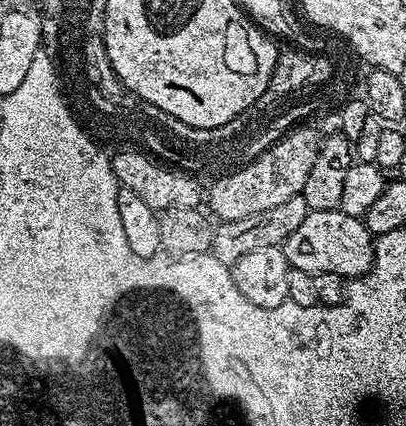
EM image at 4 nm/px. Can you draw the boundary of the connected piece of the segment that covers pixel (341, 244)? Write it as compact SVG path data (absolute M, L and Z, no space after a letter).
M340 209L331 211L311 211L287 235L284 243L285 257L290 266L309 274L335 272L344 279L361 277L373 265L373 247L375 238L367 231L364 220L347 215Z

